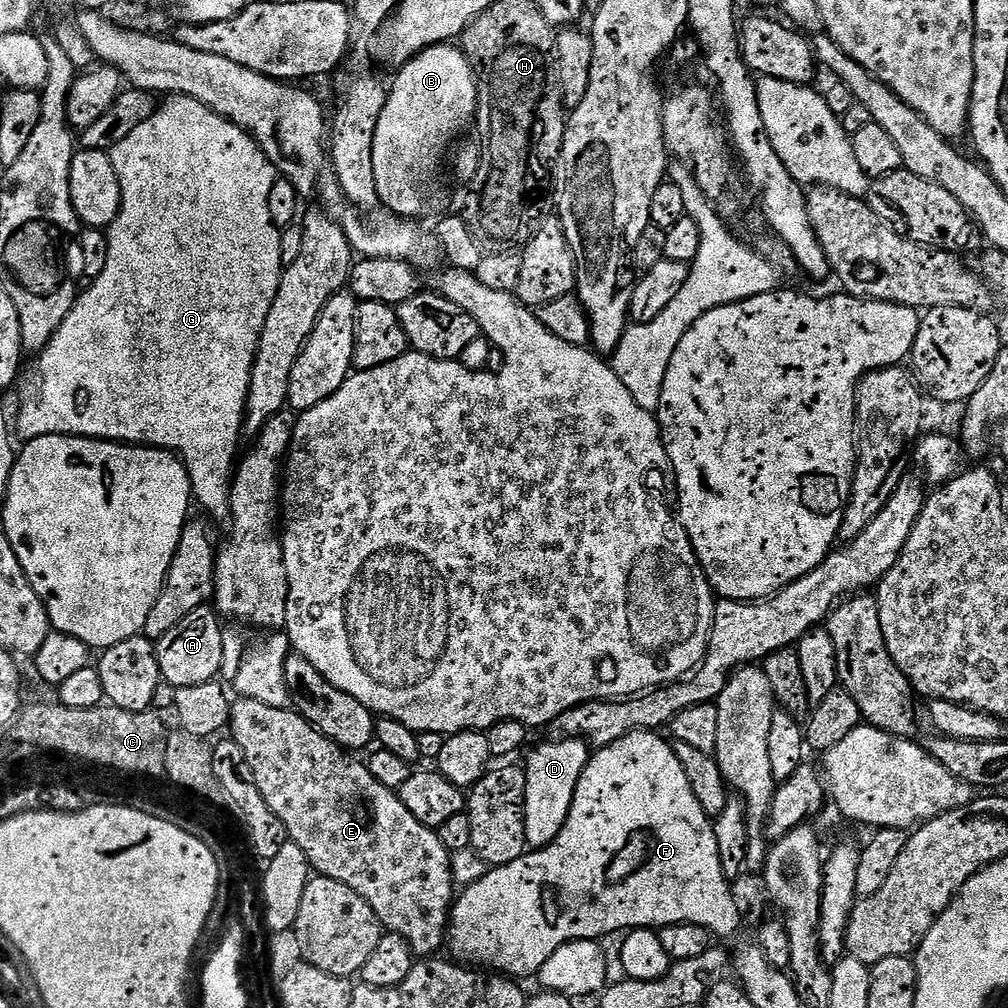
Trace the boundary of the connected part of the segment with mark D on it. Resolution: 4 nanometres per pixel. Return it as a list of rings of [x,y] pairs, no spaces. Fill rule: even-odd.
[[[555,738],[540,744],[528,756],[526,763],[526,798],[524,799],[524,817],[526,818],[526,838],[528,848],[544,848],[566,826],[570,806],[582,774],[590,759],[590,745],[579,738]]]

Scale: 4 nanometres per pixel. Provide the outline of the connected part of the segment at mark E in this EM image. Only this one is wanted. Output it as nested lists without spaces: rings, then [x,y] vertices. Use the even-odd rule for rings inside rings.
[[[237,699],[232,705],[230,736],[231,739],[238,742],[238,746],[242,746],[242,754],[246,754],[246,762],[249,772],[252,773],[252,780],[258,786],[258,790],[262,790],[262,798],[266,798],[266,806],[270,806],[270,810],[274,810],[274,814],[278,814],[278,818],[282,818],[282,822],[288,831],[289,841],[297,844],[302,850],[302,854],[306,854],[311,871],[326,878],[334,878],[334,882],[342,882],[353,888],[358,894],[362,894],[362,898],[366,898],[366,902],[370,902],[374,914],[378,914],[381,925],[391,935],[403,938],[411,946],[417,957],[435,957],[439,953],[436,951],[443,944],[445,947],[446,929],[450,924],[450,913],[454,897],[458,892],[457,885],[452,879],[452,858],[446,850],[446,846],[442,846],[439,831],[435,828],[422,826],[422,822],[418,822],[418,818],[414,818],[414,814],[410,814],[410,810],[406,810],[406,806],[401,802],[399,795],[393,789],[382,786],[382,782],[378,782],[378,778],[374,778],[374,774],[370,774],[368,765],[363,759],[351,760],[348,757],[351,755],[345,749],[335,744],[333,740],[327,740],[305,716],[301,716],[295,710],[266,706],[266,702]]]

